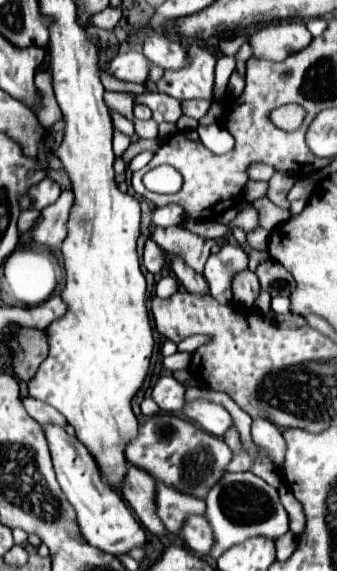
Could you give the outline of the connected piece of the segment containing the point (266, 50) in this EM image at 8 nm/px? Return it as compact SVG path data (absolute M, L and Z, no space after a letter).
M300 19L294 21L276 21L258 29L250 43L256 47L256 55L268 61L282 61L290 53L304 49L312 41L306 23Z

